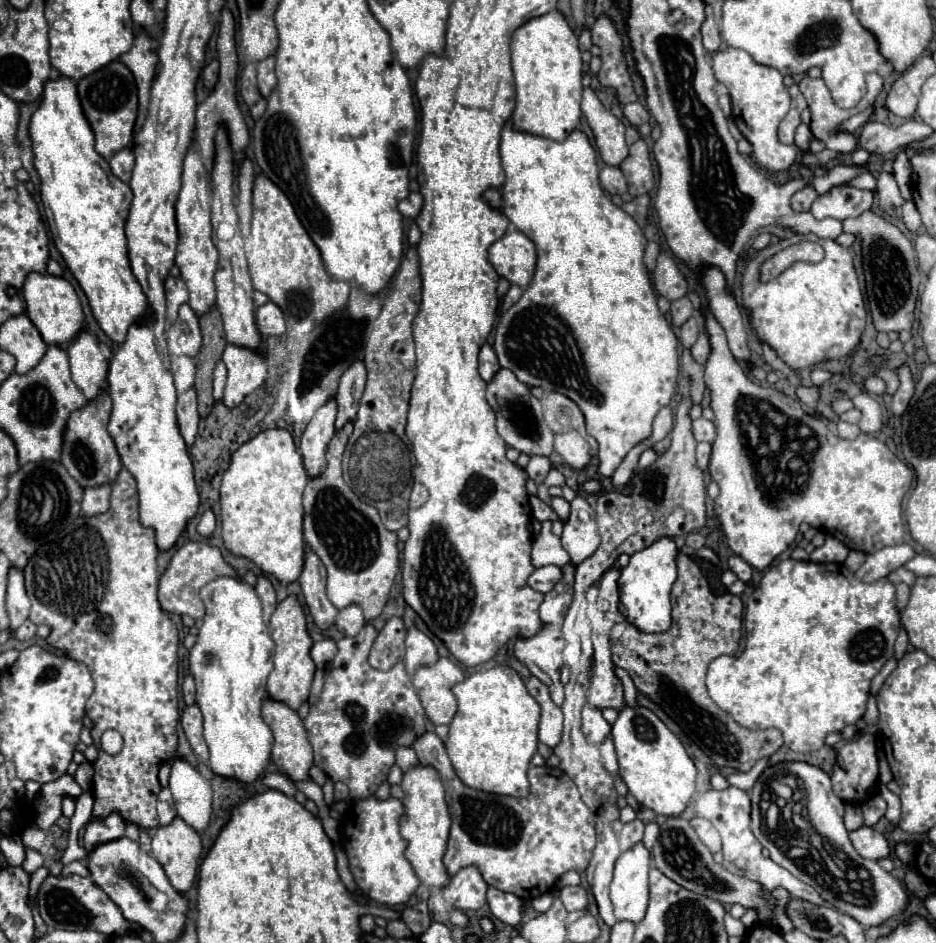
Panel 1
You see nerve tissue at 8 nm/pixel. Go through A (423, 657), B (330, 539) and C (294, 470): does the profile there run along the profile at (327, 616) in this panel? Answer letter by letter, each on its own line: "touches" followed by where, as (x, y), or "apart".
A: apart
B: touches (326, 575)
C: touches (303, 561)

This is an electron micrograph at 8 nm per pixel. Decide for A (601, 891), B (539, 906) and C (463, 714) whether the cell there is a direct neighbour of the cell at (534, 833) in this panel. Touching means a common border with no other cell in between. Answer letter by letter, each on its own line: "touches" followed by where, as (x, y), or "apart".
A: touches (594, 846)
B: touches (539, 895)
C: touches (481, 789)

